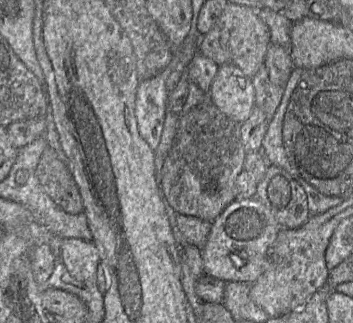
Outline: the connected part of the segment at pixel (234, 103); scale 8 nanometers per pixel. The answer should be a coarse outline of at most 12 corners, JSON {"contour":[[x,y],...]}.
{"contour":[[221,65],[209,99],[242,124],[255,106],[252,78]]}

